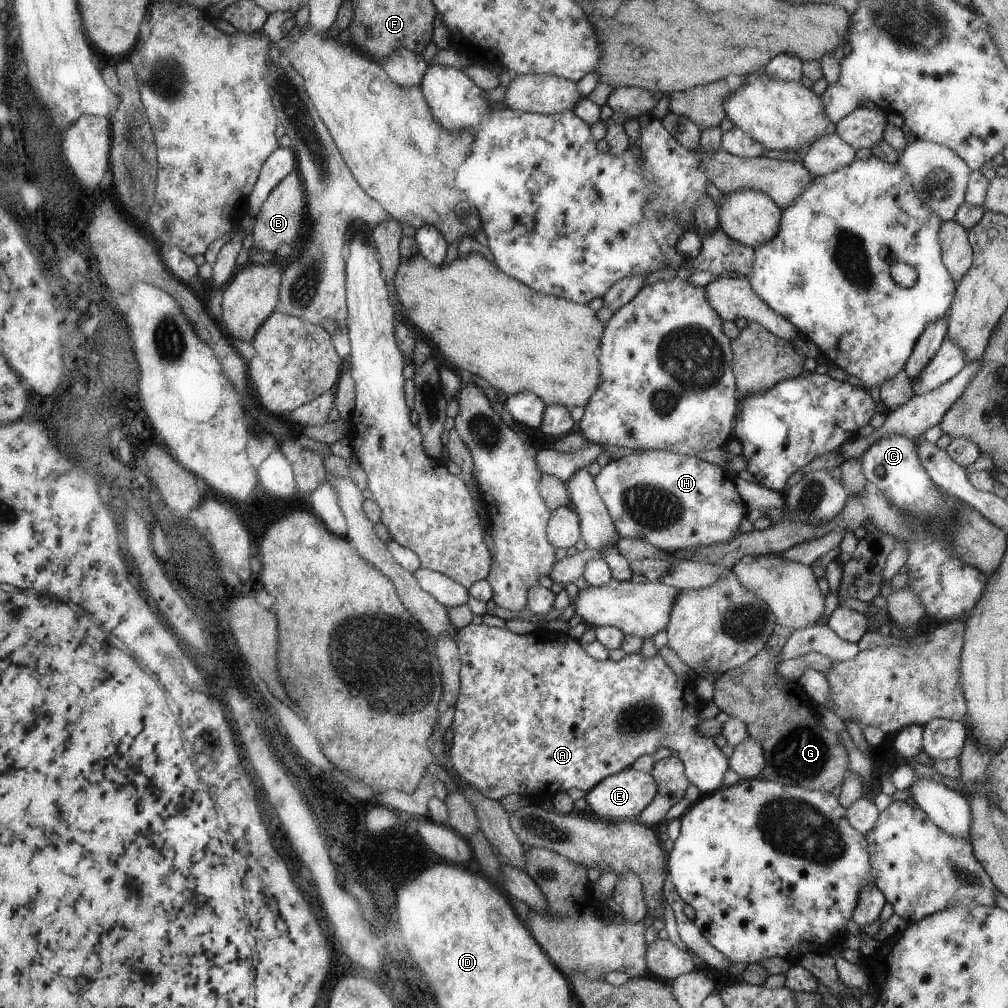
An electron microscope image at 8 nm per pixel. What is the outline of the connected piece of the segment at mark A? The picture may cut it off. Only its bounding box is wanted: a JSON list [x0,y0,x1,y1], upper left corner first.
[449,622,729,804]

